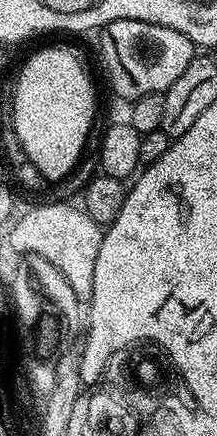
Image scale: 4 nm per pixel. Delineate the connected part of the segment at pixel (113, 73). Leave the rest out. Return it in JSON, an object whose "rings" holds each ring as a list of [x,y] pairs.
{"rings":[[[120,18],[101,29],[102,60],[110,75],[110,84],[126,102],[138,100],[144,94],[165,93],[184,74],[188,62],[196,55],[196,45],[180,30],[168,30],[156,22],[140,22],[136,18]]]}

